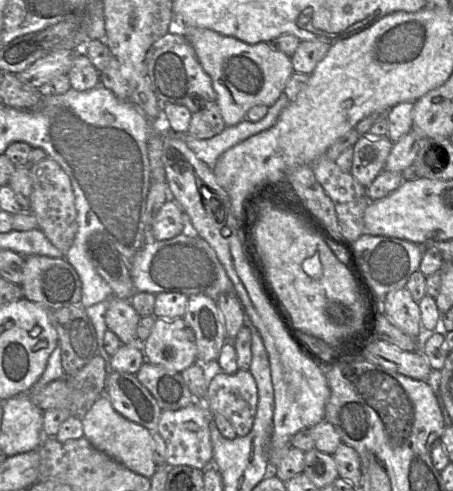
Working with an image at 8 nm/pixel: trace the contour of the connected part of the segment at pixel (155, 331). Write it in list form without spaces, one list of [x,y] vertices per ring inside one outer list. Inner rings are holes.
[[[156,318],[142,350],[146,361],[180,373],[197,360],[195,334],[184,318]],[[167,347],[173,350],[171,358],[164,357]]]

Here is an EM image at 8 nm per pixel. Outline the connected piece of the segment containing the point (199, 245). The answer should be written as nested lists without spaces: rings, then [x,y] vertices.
[[[188,219],[187,230],[181,234],[143,245],[130,261],[129,269],[134,288],[140,292],[176,292],[187,297],[203,294],[215,301],[222,293],[235,293],[215,251],[192,229]]]

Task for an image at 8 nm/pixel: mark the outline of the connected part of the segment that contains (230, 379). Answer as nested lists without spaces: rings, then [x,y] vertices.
[[[249,370],[234,374],[223,371],[209,383],[205,400],[197,400],[212,413],[226,417],[238,436],[246,436],[252,429],[258,403],[258,390]]]

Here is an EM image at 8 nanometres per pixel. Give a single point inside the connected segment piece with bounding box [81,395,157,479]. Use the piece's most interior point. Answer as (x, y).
(131, 444)

